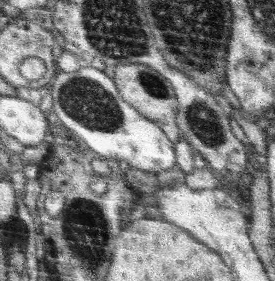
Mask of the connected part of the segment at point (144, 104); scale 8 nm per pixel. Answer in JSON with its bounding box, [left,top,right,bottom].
[113,63,182,143]

